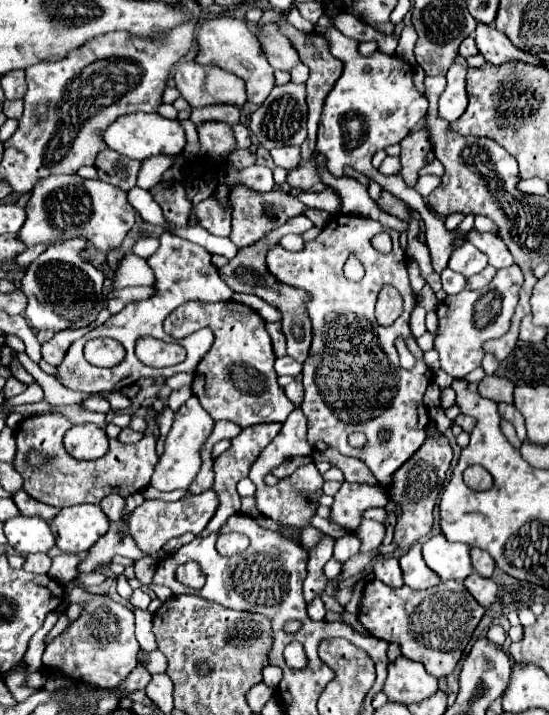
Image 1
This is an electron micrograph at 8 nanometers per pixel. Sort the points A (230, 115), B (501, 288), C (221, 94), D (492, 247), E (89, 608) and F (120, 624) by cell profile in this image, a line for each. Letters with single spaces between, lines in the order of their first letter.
A
B
C
D
E F

